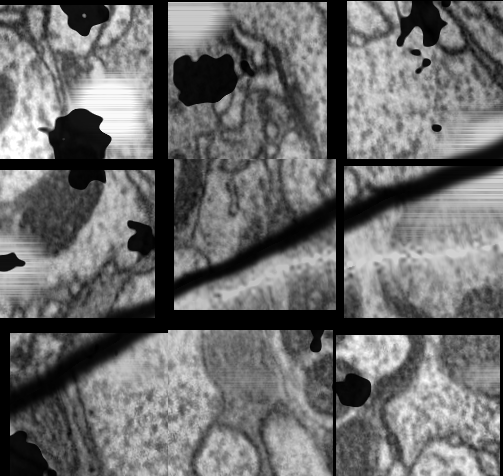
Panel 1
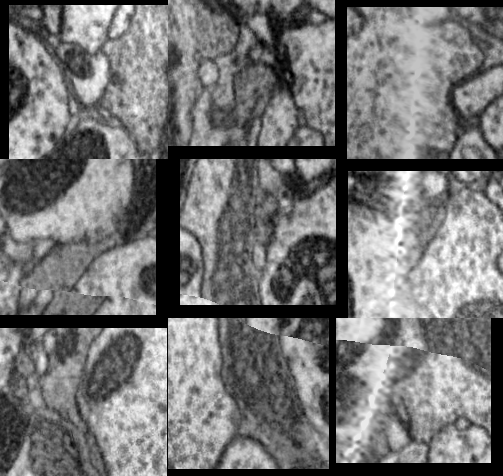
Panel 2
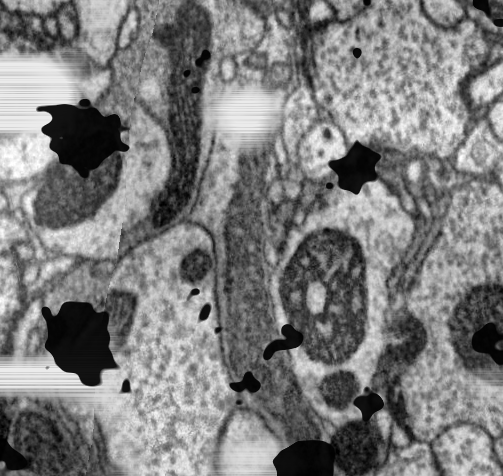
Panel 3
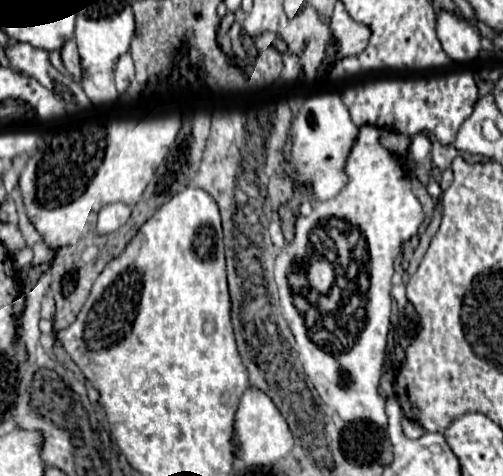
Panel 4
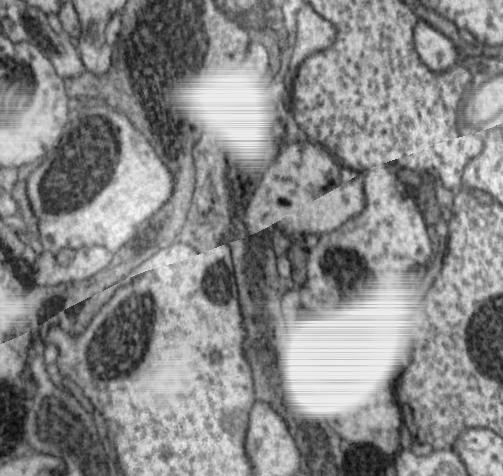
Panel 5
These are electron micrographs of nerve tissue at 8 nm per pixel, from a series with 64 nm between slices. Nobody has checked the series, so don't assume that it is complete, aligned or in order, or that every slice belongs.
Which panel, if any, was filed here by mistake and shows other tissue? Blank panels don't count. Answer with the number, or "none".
none

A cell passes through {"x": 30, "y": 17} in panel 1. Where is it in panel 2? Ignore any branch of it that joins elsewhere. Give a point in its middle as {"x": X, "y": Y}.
{"x": 53, "y": 10}

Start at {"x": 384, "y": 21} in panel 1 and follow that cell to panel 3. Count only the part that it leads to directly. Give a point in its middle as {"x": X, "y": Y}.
{"x": 348, "y": 3}

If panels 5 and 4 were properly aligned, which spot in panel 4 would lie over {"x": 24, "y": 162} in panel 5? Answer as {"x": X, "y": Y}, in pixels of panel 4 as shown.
{"x": 23, "y": 147}

